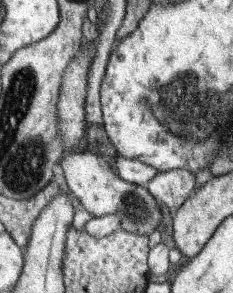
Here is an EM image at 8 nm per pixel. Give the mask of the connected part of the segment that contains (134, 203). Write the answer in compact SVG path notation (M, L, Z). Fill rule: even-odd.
M82 147L68 154L61 165L70 191L78 197L82 207L95 217L117 215L120 217L120 229L136 235L150 235L162 223L162 211L158 201L140 185L116 179L112 167L93 152L84 151Z

